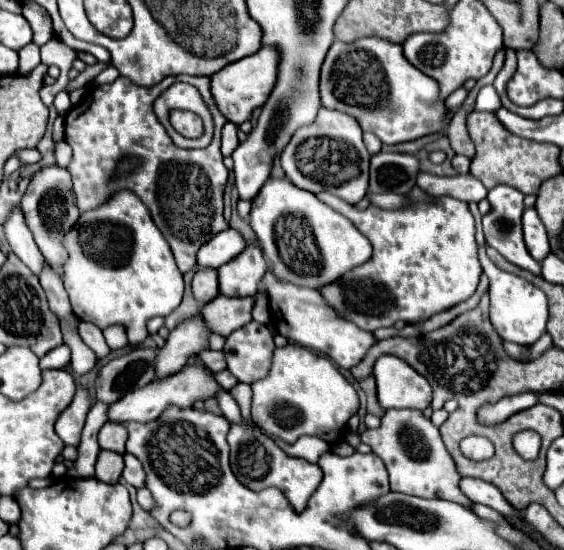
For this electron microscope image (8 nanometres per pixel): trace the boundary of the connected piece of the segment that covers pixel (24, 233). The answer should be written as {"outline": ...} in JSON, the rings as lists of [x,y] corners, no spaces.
{"outline":[[[12,206],[6,222],[4,222],[4,234],[12,248],[12,252],[34,272],[38,274],[44,264],[44,256],[38,252],[38,246],[34,244],[32,232],[26,226],[26,218],[20,210],[20,206]]]}

